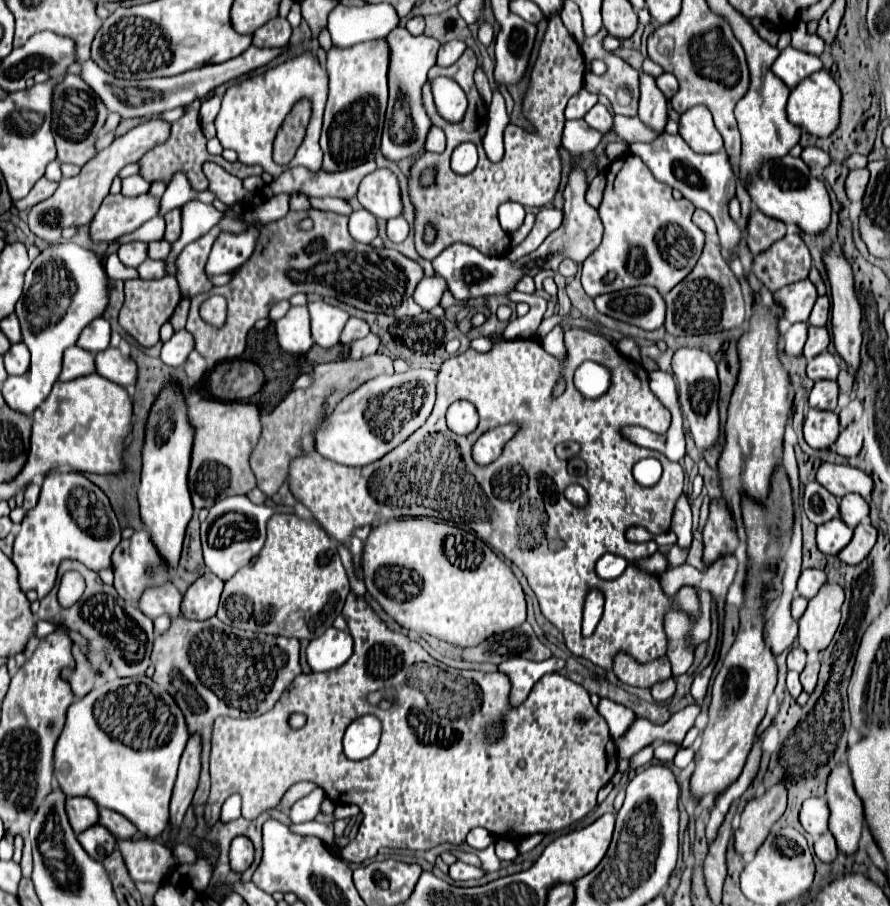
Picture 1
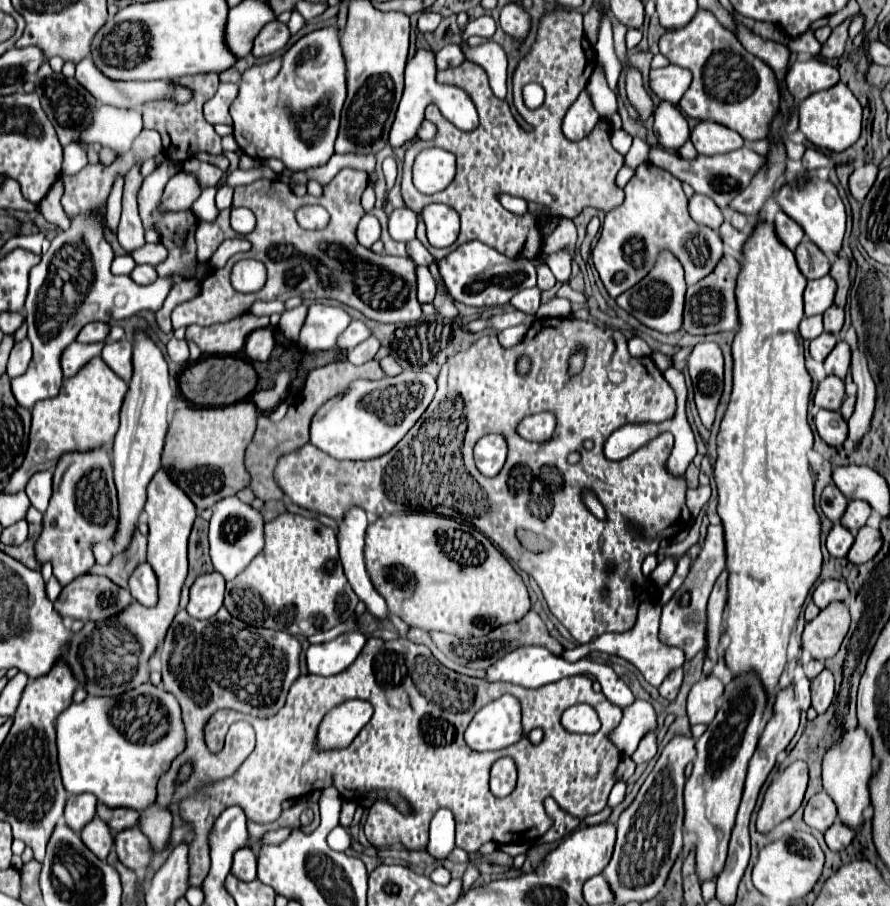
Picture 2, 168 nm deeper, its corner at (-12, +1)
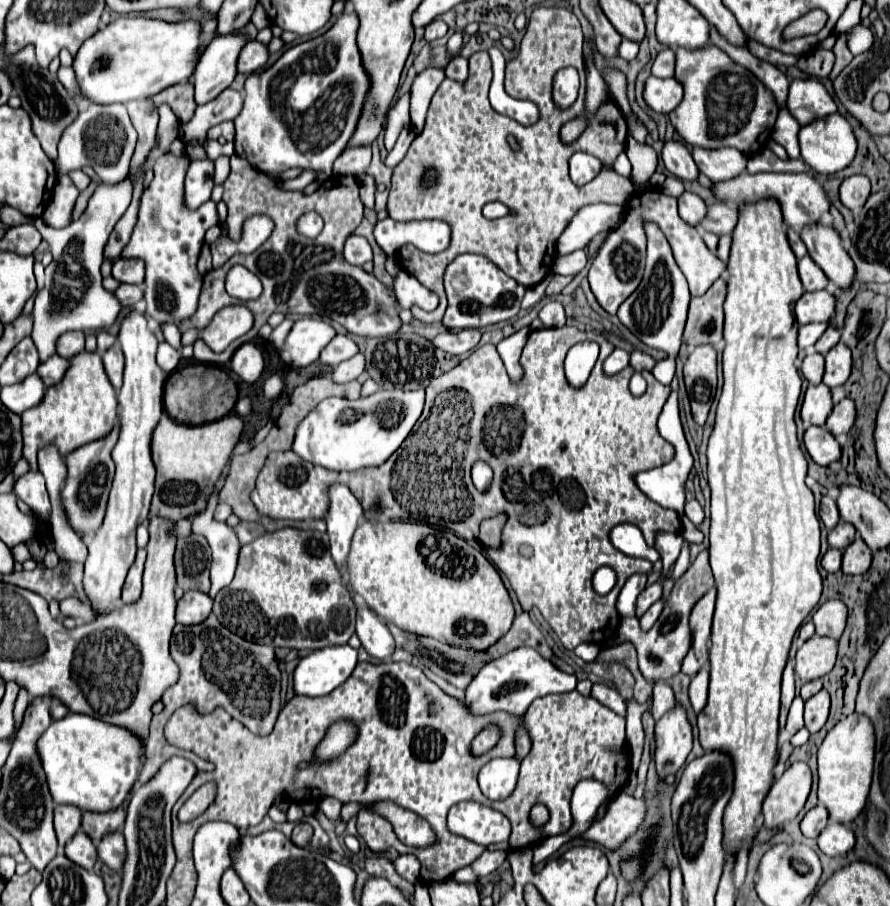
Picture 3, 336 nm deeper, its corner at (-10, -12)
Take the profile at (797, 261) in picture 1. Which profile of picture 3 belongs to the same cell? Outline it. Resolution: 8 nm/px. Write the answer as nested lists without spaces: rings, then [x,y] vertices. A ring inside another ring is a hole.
[[[804,256],[802,260],[798,260],[798,272],[800,272],[800,280],[802,280],[806,292],[824,290],[828,284],[826,274],[822,274],[822,270],[812,262],[810,256]]]

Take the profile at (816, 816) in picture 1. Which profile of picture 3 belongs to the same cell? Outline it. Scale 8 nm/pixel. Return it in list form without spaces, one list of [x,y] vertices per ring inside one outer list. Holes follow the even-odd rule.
[[[816,804],[812,810],[806,812],[806,816],[800,822],[800,830],[806,838],[818,838],[818,834],[828,824],[828,810],[822,804]]]

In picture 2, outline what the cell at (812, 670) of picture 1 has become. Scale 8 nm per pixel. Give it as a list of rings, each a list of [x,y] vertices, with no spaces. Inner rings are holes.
[[[824,669],[818,677],[812,679],[812,707],[818,713],[824,713],[834,697],[834,677],[828,669]]]

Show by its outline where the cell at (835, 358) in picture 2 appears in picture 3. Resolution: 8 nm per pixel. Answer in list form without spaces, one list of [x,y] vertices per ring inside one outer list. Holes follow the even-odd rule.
[[[838,342],[826,356],[826,372],[824,372],[824,384],[830,388],[842,386],[846,382],[846,378],[850,376],[850,366],[852,366],[852,358],[850,358],[850,348],[844,342]]]

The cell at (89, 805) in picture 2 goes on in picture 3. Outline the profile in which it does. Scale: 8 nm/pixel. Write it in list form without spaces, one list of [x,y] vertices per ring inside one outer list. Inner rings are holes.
[[[76,806],[54,808],[54,830],[60,846],[64,846],[80,830],[80,818],[82,818],[82,812]]]

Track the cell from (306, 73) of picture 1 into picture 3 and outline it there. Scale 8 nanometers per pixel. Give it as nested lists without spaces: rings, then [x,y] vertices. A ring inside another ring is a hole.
[[[342,12],[326,34],[288,48],[270,68],[246,78],[244,108],[234,120],[238,156],[246,158],[256,170],[272,176],[296,166],[304,170],[318,170],[322,180],[332,176],[332,164],[352,138],[354,126],[358,124],[358,114],[362,112],[362,102],[366,100],[366,90],[370,90],[370,78],[366,78],[366,70],[362,70],[356,32],[358,16],[354,12]]]

